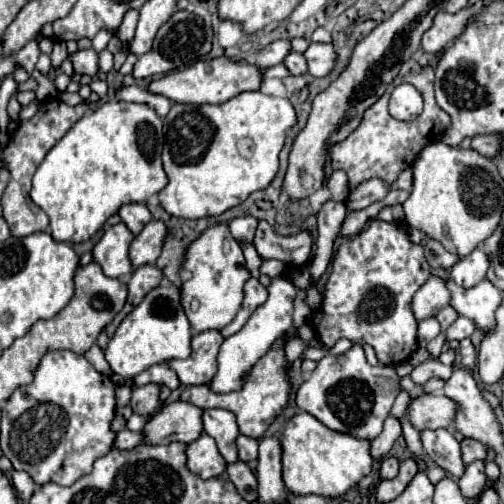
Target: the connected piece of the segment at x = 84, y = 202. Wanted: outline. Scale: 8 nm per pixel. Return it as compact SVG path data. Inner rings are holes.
M107 101L97 111L81 117L67 135L45 155L43 163L33 175L31 199L39 205L51 225L51 237L59 243L83 243L89 241L105 221L127 203L145 203L151 195L159 193L167 185L167 175L161 163L163 131L159 115L143 103Z

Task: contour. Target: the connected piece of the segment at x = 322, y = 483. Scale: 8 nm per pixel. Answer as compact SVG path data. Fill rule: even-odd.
M297 413L291 417L285 425L283 437L283 483L285 487L295 495L321 495L321 497L343 497L351 487L355 487L365 475L371 473L373 457L369 453L369 439L357 439L347 433L337 433L325 427L321 421L317 421L309 413Z

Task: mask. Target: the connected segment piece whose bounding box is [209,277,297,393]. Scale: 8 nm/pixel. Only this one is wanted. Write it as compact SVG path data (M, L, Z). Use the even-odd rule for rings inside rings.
M275 277L273 283L267 287L267 291L269 291L269 299L251 315L251 319L245 323L245 327L239 333L235 333L223 341L223 345L219 349L219 357L217 357L219 371L209 383L209 389L213 393L229 393L229 391L241 389L249 369L253 369L253 365L271 349L271 345L283 333L293 329L291 313L293 313L293 299L297 295L295 285L285 277Z

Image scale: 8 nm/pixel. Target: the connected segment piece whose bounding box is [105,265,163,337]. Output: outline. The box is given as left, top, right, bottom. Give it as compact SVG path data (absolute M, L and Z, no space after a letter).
M143 265L143 267L137 267L133 271L133 277L129 281L129 297L127 297L127 303L125 307L121 309L121 313L115 315L115 319L107 325L107 335L113 337L115 329L119 327L119 323L141 303L141 299L151 291L155 289L163 279L163 271L159 267L153 267L153 265Z

